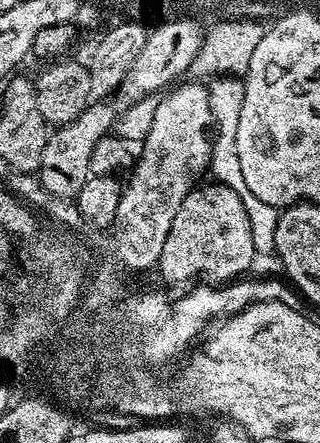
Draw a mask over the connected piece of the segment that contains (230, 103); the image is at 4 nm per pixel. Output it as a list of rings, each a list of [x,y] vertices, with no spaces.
[[[213,77],[207,83],[209,100],[215,118],[215,140],[211,171],[217,174],[218,184],[233,187],[243,201],[243,209],[247,209],[247,221],[251,221],[251,241],[255,241],[258,253],[272,252],[275,247],[275,231],[278,219],[278,208],[267,205],[267,201],[259,201],[251,189],[245,187],[243,168],[239,165],[239,149],[235,145],[235,133],[239,129],[239,109],[243,109],[243,93],[245,84],[237,77]]]

